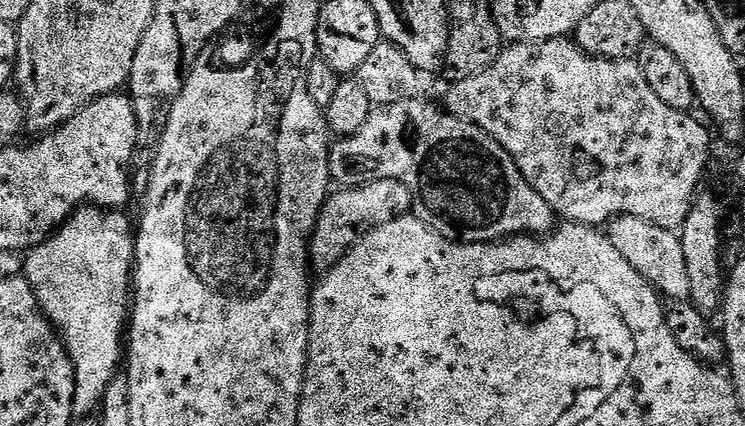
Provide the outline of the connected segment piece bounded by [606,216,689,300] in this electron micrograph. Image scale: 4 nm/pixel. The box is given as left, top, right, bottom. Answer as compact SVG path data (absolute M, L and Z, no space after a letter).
M633 216L615 217L607 225L606 235L614 247L620 251L663 295L670 299L688 300L688 275L686 274L686 254L682 254L682 242L679 235L671 228L663 228L654 222L646 222Z

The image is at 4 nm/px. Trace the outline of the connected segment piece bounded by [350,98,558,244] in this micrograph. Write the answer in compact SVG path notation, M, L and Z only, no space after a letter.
M413 98L411 100L403 100L402 102L394 102L393 104L382 104L369 114L365 125L350 140L350 144L352 144L356 154L354 170L359 176L357 179L363 183L368 183L375 179L397 179L398 182L402 182L402 185L406 186L412 195L411 215L421 220L426 227L439 232L442 238L453 242L461 244L495 244L513 236L534 236L540 238L545 234L551 233L558 220L556 213L552 211L552 207L546 202L546 198L542 198L542 194L538 194L538 190L534 190L534 186L530 186L530 182L526 182L526 178L512 161L510 153L493 136L488 136L481 128L471 124L469 120L445 114L443 111L440 113L434 105L427 104L426 101L420 99Z

